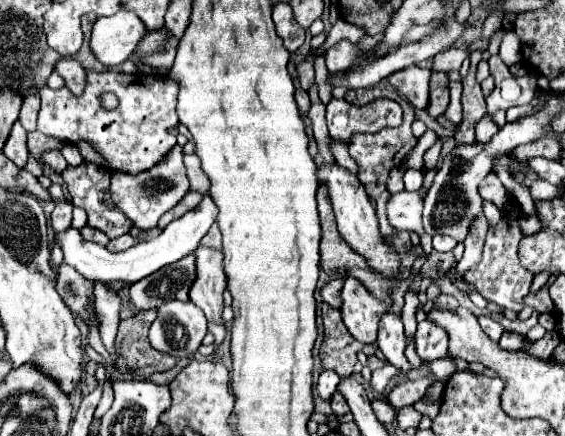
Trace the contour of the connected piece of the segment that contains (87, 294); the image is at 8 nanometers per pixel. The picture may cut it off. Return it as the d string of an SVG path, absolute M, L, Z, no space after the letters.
M65 263L59 265L57 269L57 291L63 297L65 305L75 311L87 325L95 325L97 323L97 315L87 315L85 307L87 303L93 299L93 281L83 279L83 275L79 275L73 267L67 267Z

